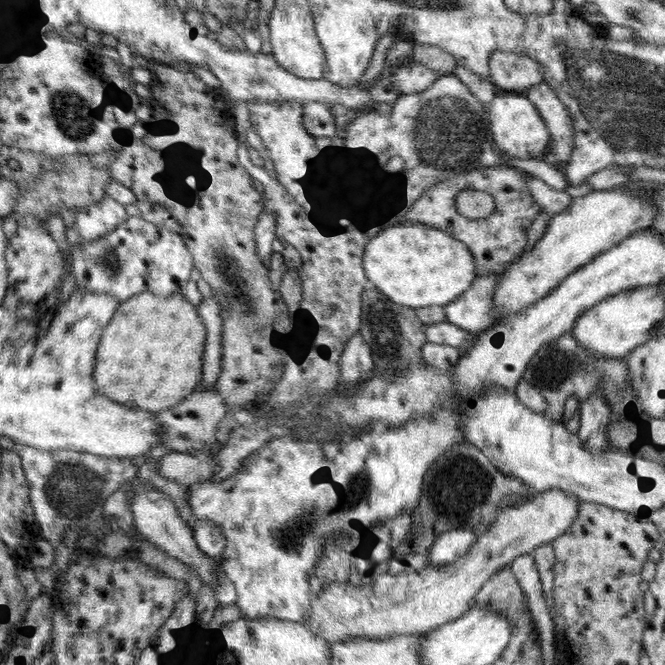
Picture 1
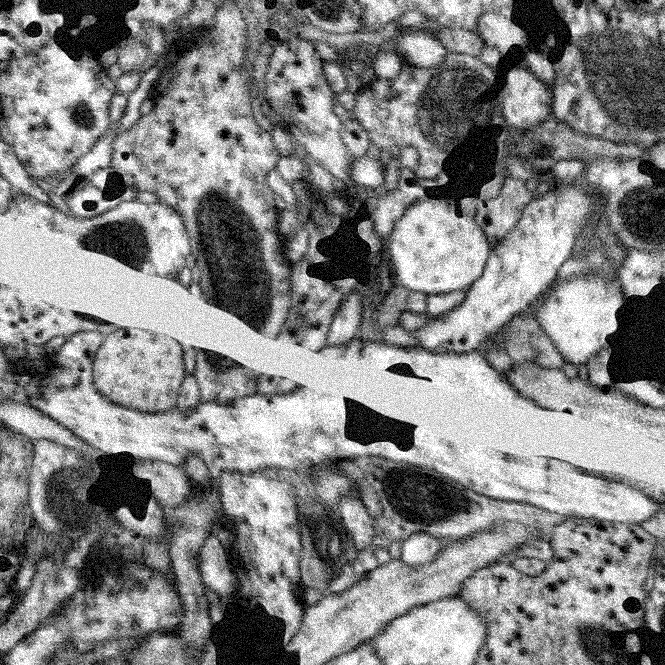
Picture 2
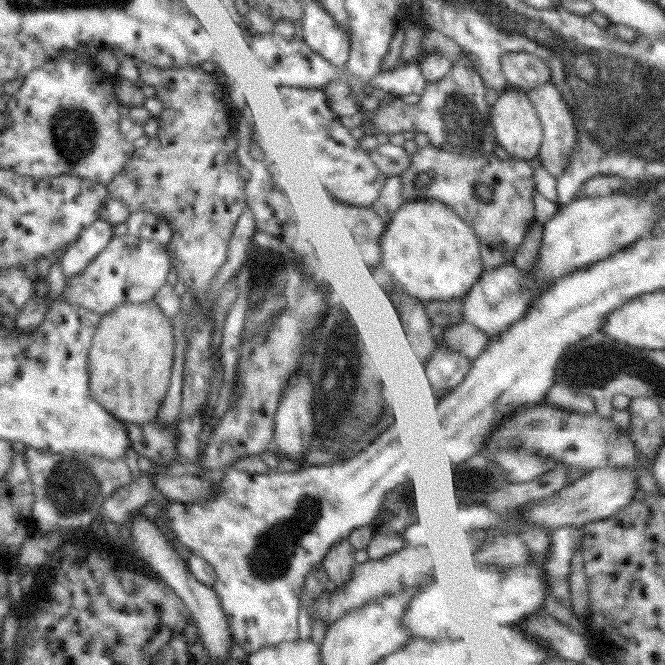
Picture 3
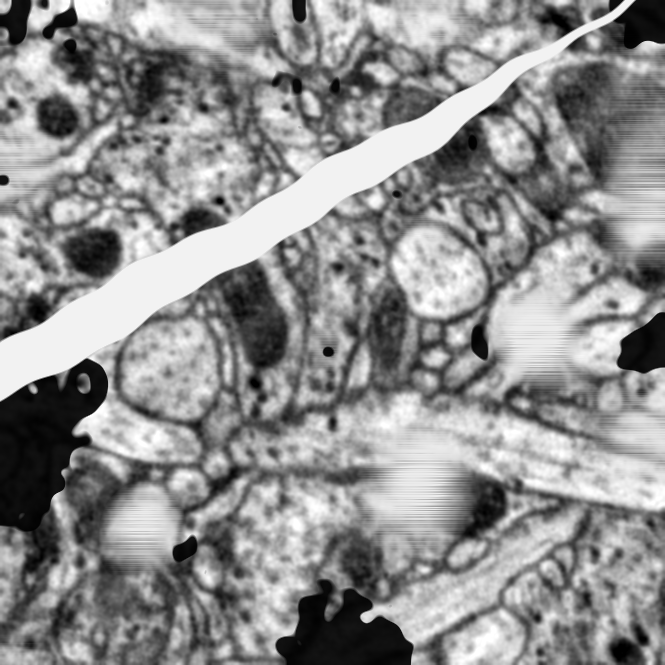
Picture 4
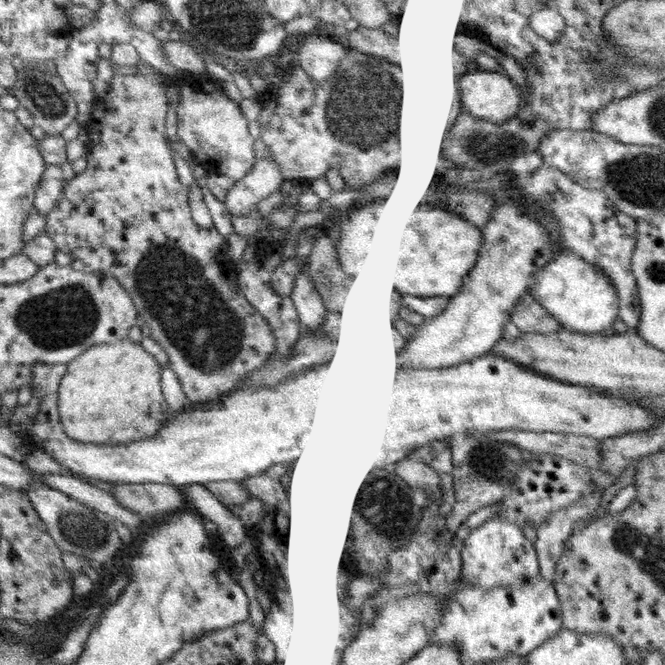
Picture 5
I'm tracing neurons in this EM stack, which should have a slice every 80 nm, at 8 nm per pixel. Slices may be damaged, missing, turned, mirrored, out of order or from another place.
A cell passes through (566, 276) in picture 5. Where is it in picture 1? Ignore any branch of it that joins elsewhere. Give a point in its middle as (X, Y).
(616, 327)

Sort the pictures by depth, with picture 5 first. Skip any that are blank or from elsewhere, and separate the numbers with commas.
5, 2, 4, 1, 3

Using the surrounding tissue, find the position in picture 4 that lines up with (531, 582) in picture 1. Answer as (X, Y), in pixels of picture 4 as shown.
(555, 583)

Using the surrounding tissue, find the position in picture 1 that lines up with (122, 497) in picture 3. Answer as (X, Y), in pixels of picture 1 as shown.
(134, 488)

